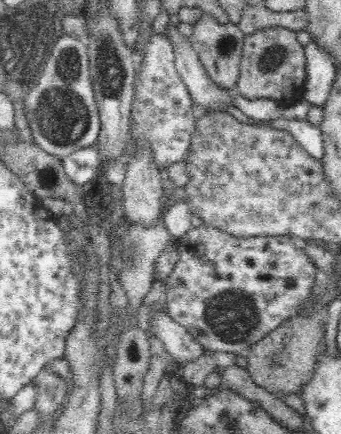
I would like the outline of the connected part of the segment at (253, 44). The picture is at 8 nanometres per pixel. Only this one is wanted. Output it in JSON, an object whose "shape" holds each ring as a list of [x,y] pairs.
{"shape":[[[270,26],[245,35],[240,61],[240,76],[234,91],[248,99],[258,97],[284,98],[284,93],[295,86],[294,81],[306,80],[305,47],[298,42],[296,32],[282,26]]]}

